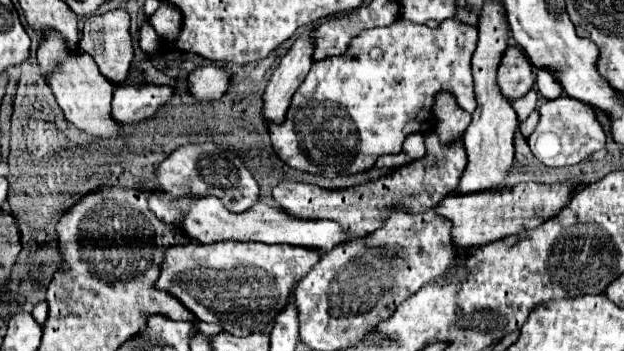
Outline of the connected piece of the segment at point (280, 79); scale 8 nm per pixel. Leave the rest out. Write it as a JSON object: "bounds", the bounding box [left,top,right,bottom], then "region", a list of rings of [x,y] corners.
{"bounds":[261,32,313,124],"region":[[[309,32],[301,34],[291,50],[283,56],[277,70],[271,74],[263,94],[261,110],[265,124],[283,124],[291,106],[291,98],[313,64],[313,40],[309,40],[309,36]]]}

